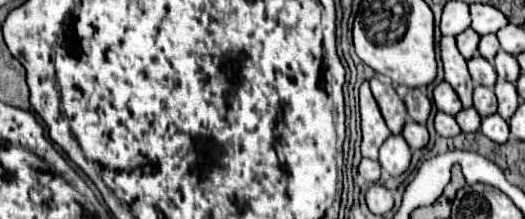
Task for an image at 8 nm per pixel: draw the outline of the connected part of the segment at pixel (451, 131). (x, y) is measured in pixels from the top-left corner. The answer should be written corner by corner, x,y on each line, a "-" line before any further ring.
438,112
436,118
434,118
434,130
438,136
444,136
444,138
452,138
452,136
458,136
462,130
460,126
456,124
454,116
446,116
444,112

